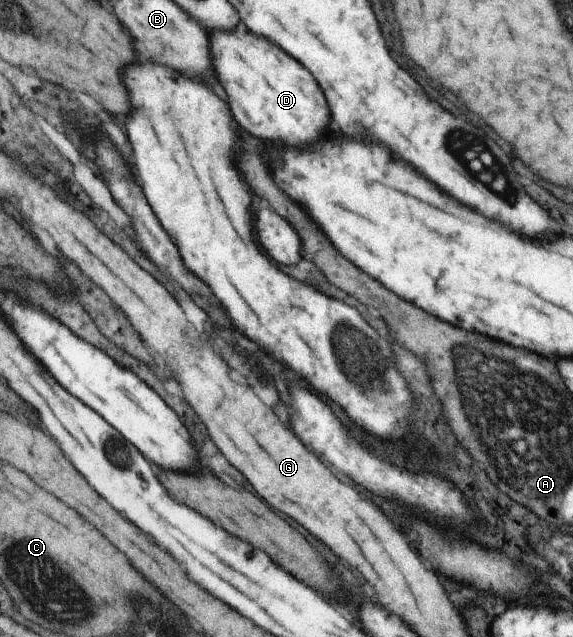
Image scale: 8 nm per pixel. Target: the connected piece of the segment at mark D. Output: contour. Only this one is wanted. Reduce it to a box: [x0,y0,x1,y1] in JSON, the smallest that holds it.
[210,30,328,146]

